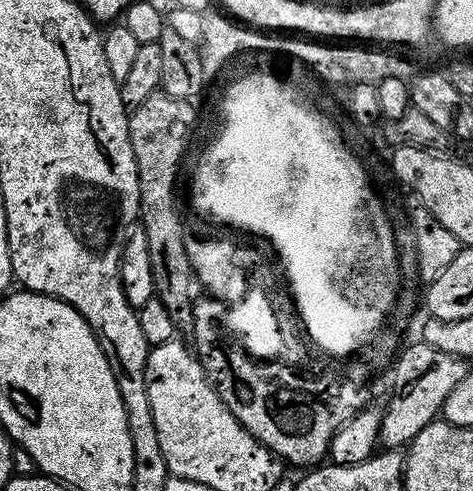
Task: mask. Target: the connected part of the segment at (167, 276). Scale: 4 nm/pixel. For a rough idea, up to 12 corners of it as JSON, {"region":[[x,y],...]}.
{"region":[[189,100],[129,113],[154,295],[193,333],[197,274],[174,201]]}

